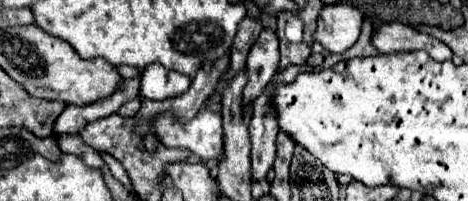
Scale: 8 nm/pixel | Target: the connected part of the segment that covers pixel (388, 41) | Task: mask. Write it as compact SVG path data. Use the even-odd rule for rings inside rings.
M390 22L384 24L372 38L372 44L388 54L388 52L410 52L410 50L424 50L430 54L430 58L434 60L448 60L452 58L452 50L442 44L440 40L436 40L430 34L418 32L410 26L402 26L400 22Z

